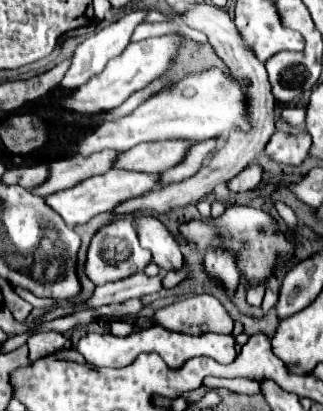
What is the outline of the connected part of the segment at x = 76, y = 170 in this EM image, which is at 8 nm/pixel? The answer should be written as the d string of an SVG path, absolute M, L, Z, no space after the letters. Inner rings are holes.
M102 151L102 153L94 153L90 157L76 155L76 157L54 161L50 165L48 179L42 185L34 187L32 193L46 197L46 195L52 195L56 191L70 189L92 175L106 173L112 167L112 161L116 159L116 155L118 155L118 151Z

